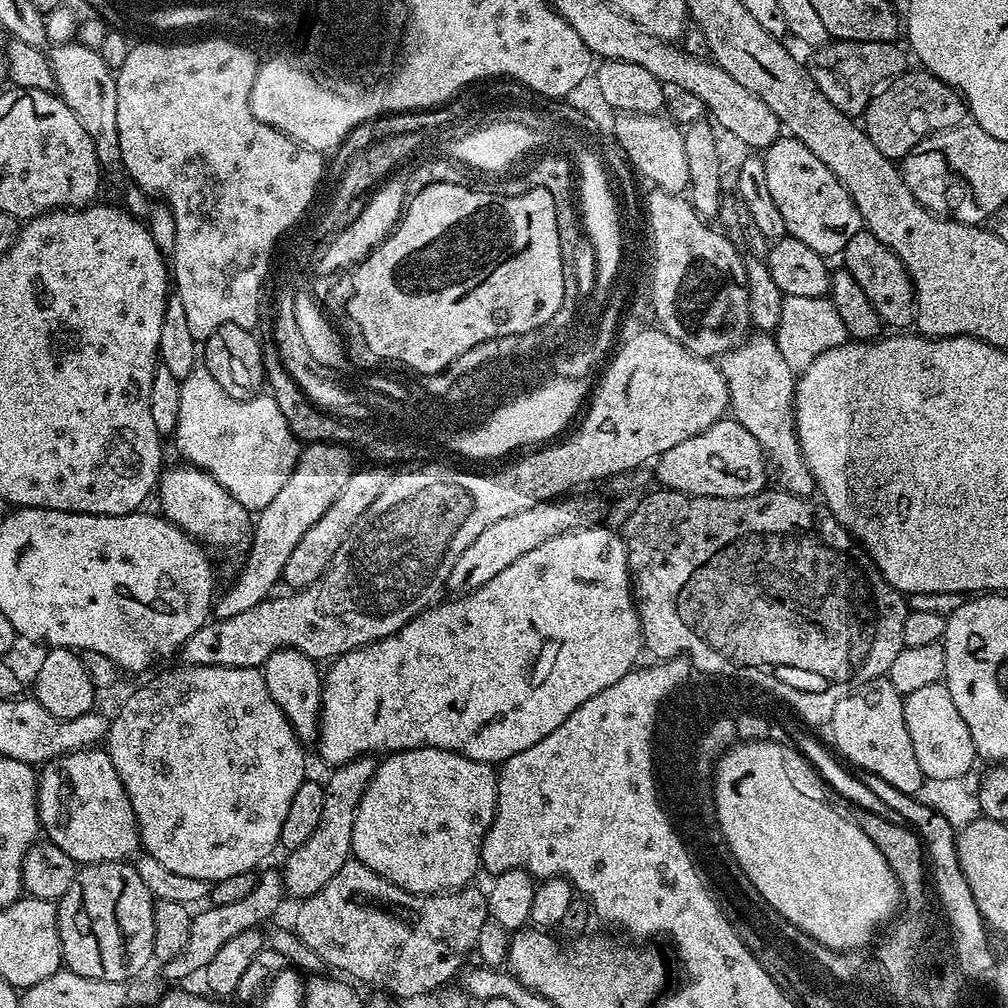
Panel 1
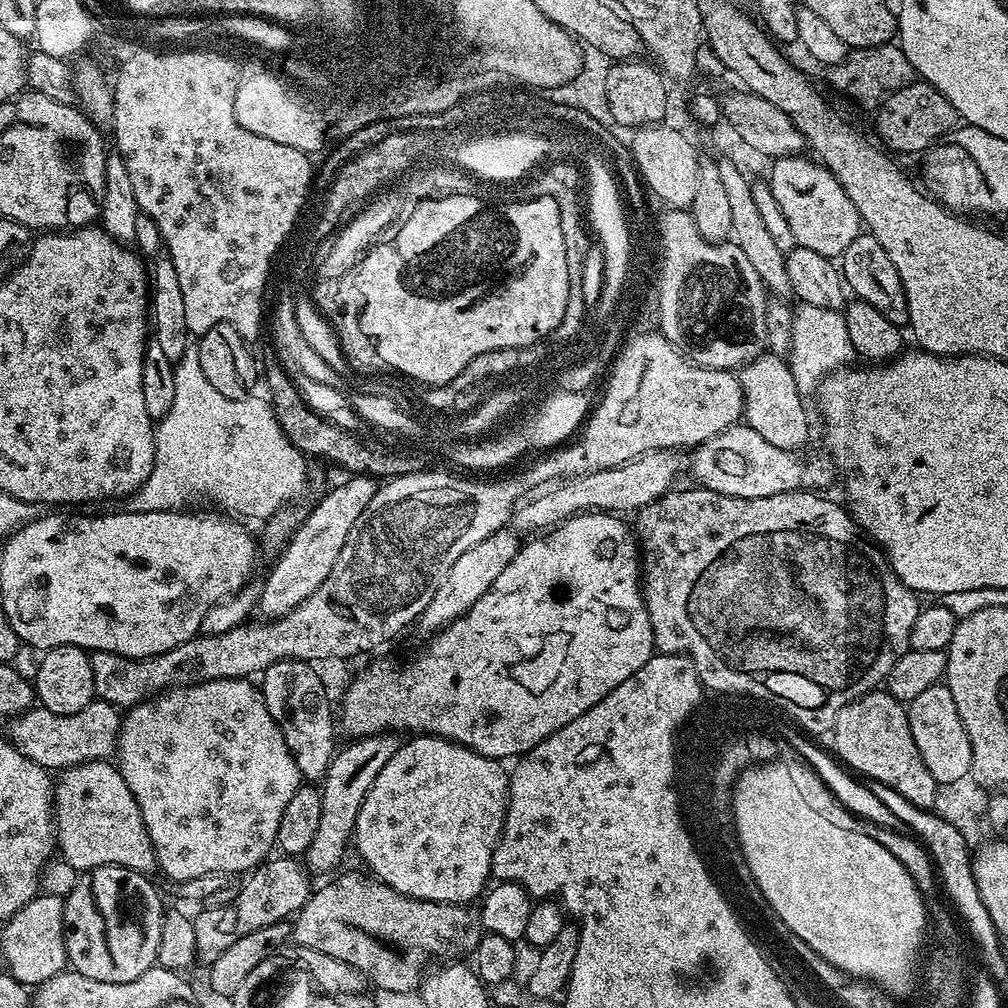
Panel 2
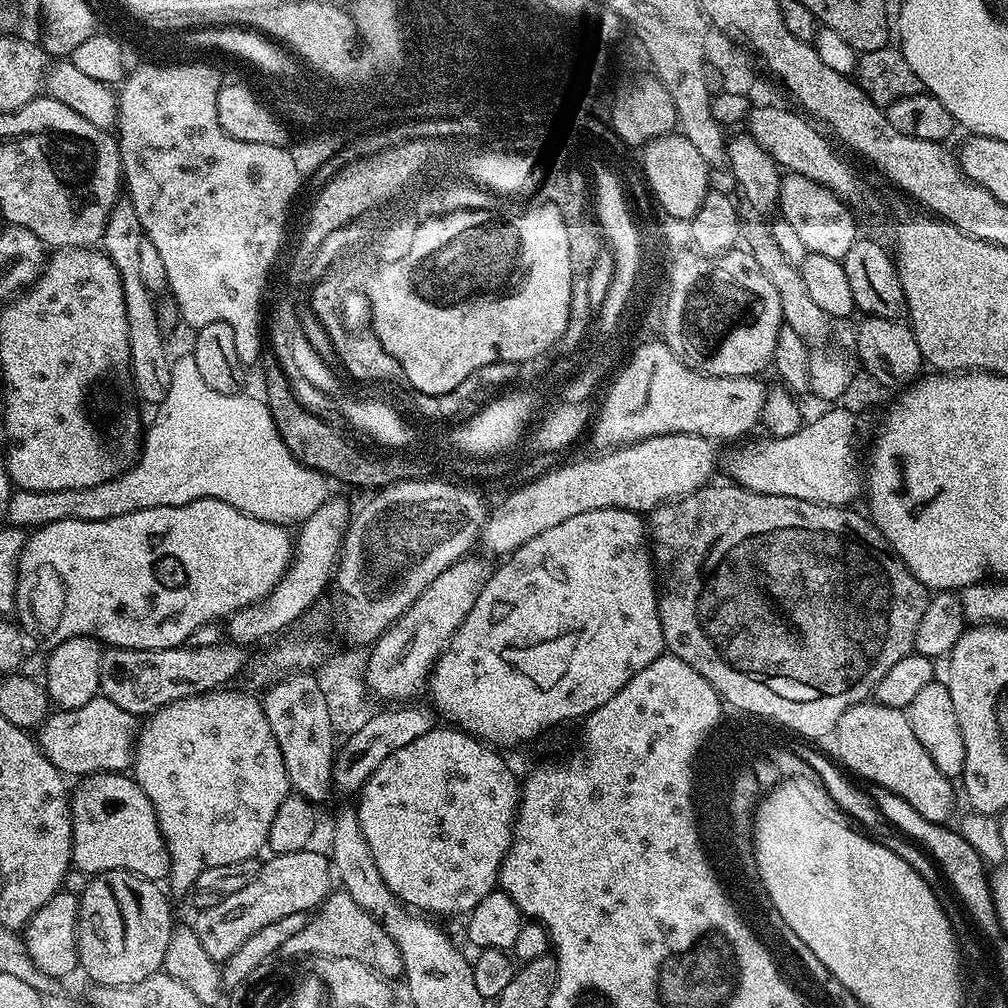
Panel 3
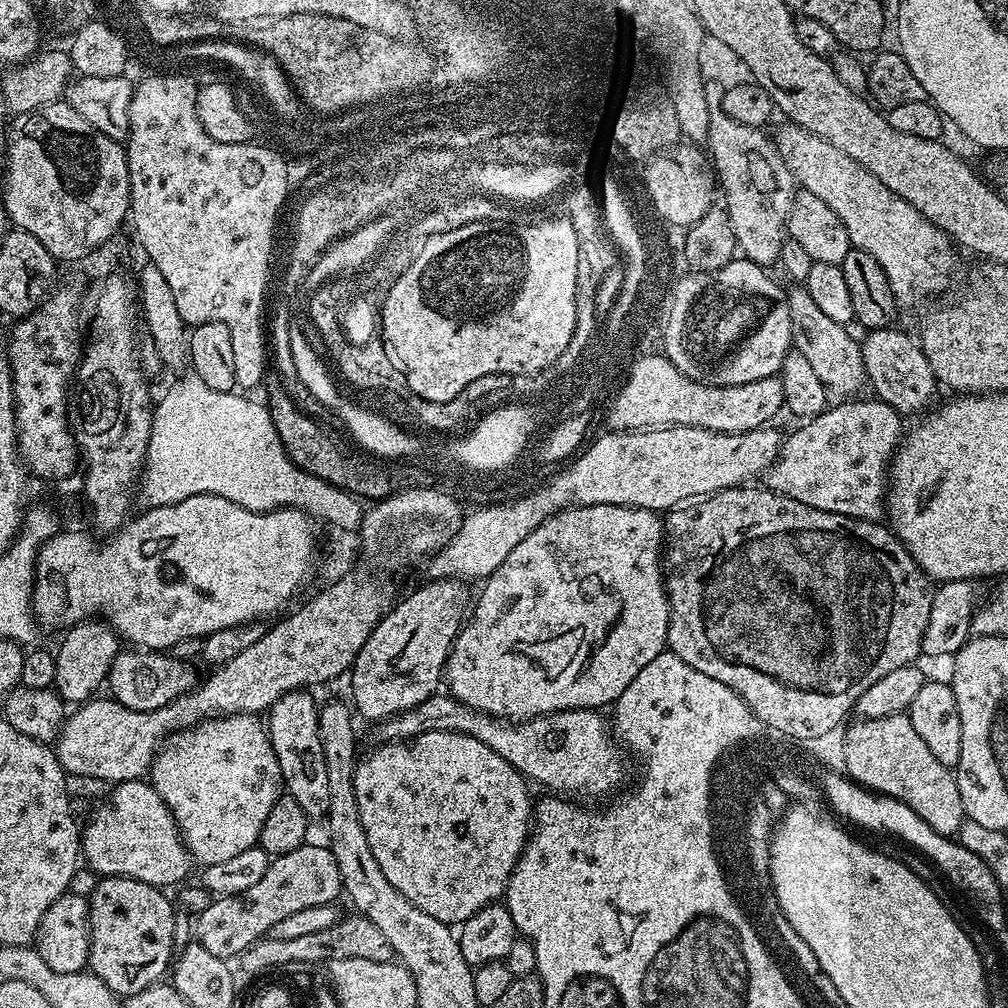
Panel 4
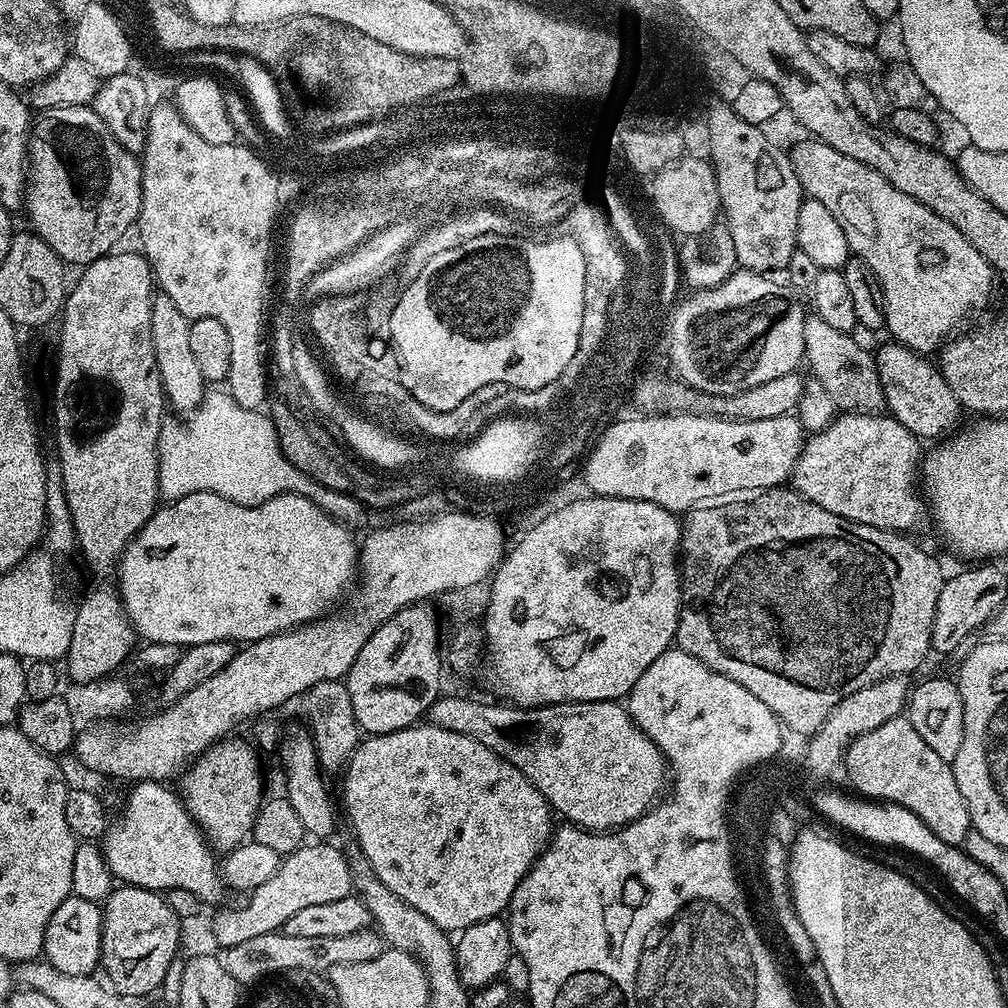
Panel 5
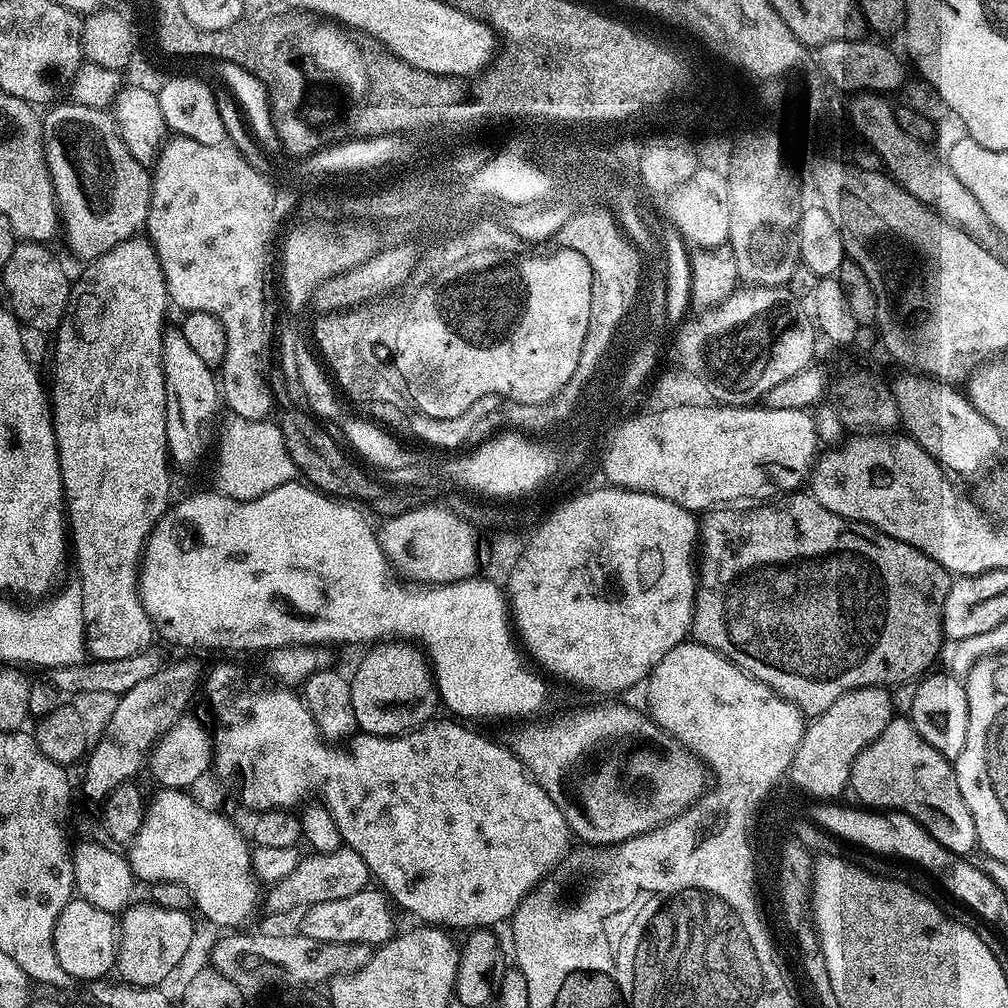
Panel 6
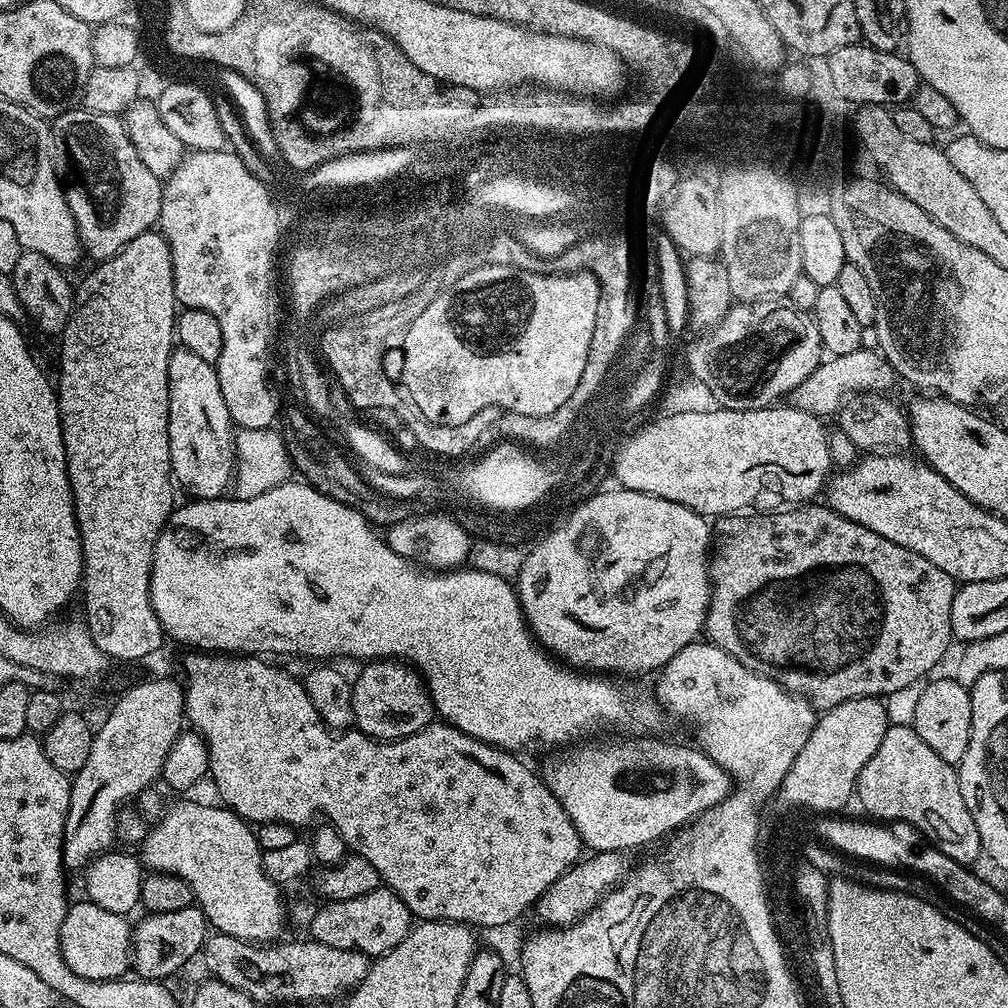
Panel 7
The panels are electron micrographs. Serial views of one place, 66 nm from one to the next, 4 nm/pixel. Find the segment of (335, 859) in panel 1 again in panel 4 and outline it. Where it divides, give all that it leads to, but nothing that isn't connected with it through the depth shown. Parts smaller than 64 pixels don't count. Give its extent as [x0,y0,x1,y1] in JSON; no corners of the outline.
[375,694,628,802]

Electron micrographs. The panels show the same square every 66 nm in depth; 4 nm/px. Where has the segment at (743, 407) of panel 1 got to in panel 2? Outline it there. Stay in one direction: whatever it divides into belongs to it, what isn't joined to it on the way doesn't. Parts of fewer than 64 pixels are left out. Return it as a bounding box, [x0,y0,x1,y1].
[739,352,808,451]

